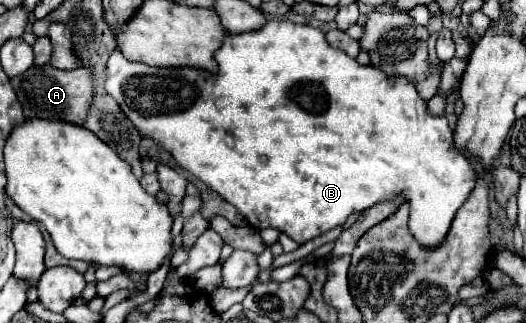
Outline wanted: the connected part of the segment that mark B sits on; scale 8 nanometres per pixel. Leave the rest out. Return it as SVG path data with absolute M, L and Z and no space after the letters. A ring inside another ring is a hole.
M269 19L261 29L247 31L247 33L237 33L237 35L227 35L223 39L223 45L217 51L217 73L207 73L195 67L151 67L145 63L135 63L127 61L117 49L109 55L107 67L105 67L105 91L119 103L127 119L135 125L141 137L151 137L159 147L169 151L173 159L179 163L181 169L203 181L209 189L217 191L227 203L237 207L237 211L249 221L251 227L257 231L265 227L273 227L285 235L289 235L293 241L299 245L327 233L329 229L343 225L347 217L353 211L365 211L367 207L373 207L379 201L391 199L397 193L403 191L405 201L411 205L409 213L409 227L411 233L415 233L415 239L423 243L423 247L437 247L443 237L447 235L451 221L457 213L457 209L463 205L465 197L471 193L475 187L475 169L471 163L459 155L453 149L453 131L449 131L449 123L445 117L433 117L427 113L425 101L419 97L417 105L417 91L415 85L409 83L403 77L389 79L383 75L383 71L369 67L369 65L359 65L355 59L351 59L343 51L335 51L327 41L321 29L315 29L311 25L297 25L291 21L279 21L279 19Z

